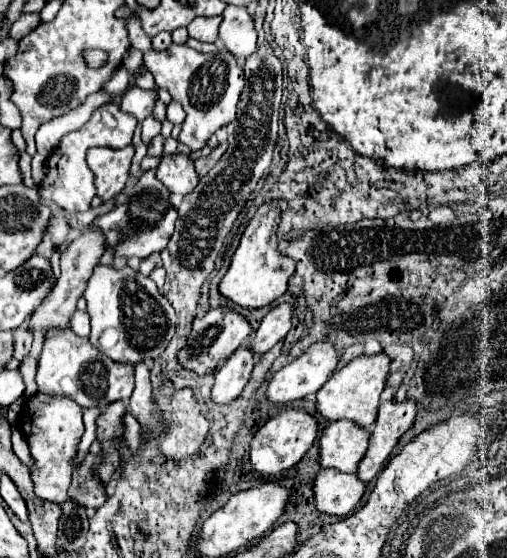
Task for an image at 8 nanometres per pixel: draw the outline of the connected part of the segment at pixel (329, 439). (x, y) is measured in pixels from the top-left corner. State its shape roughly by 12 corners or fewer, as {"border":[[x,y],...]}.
{"border":[[348,420],[320,436],[320,466],[354,472],[370,434]]}

